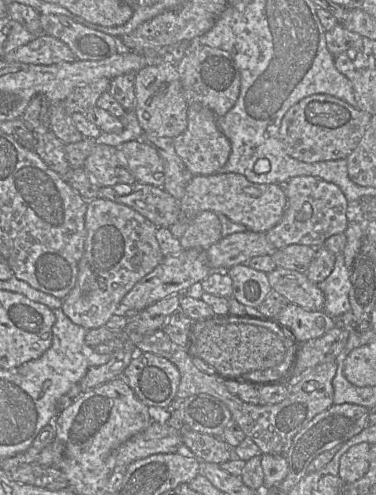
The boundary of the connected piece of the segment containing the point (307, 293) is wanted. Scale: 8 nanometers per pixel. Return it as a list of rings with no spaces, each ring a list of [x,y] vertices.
[[[277,267],[267,275],[272,290],[285,297],[289,303],[296,304],[308,311],[324,311],[325,296],[318,285],[309,281],[306,273]]]

